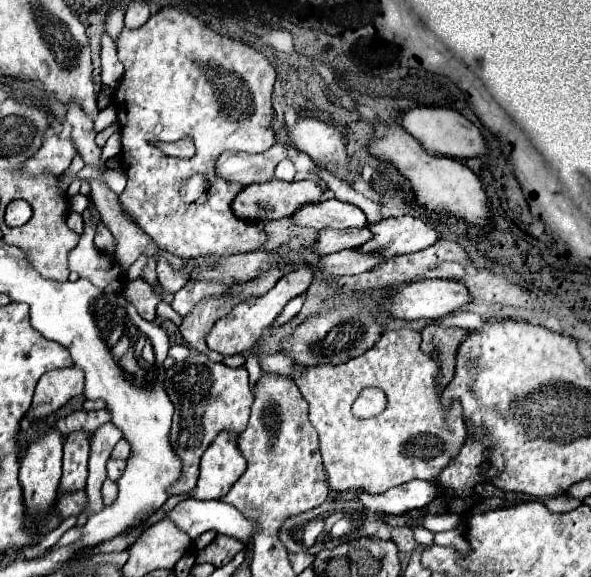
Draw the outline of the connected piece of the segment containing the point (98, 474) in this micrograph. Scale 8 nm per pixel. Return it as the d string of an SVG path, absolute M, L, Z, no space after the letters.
M111 422L101 424L93 436L91 436L91 452L89 452L89 478L87 478L87 486L85 486L85 494L87 494L87 506L81 514L95 516L97 512L101 512L105 508L103 498L101 498L101 484L107 478L107 470L105 464L111 456L113 446L121 440L121 432L117 432L117 428Z

